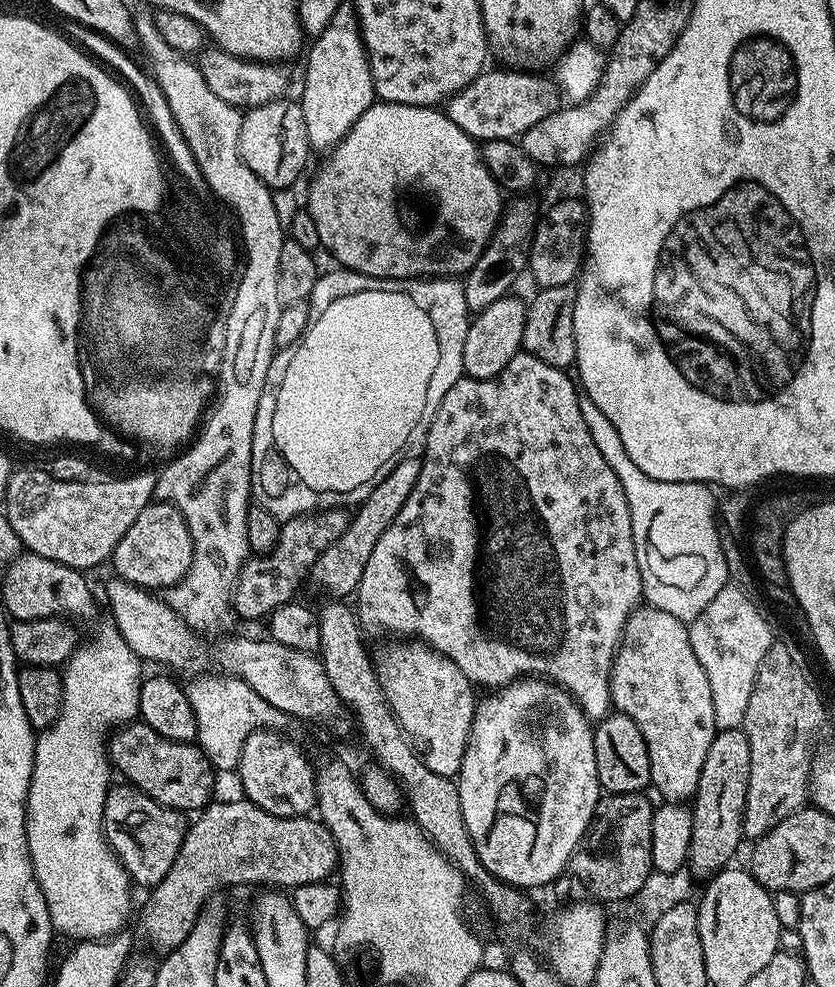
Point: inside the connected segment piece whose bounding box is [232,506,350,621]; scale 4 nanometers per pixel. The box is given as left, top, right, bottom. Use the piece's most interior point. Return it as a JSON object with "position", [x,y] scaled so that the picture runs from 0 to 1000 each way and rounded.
{"position":[319,589]}

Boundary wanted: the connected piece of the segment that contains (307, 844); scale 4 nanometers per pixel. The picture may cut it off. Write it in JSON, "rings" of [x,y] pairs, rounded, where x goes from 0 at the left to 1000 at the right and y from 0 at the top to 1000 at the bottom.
{"rings":[[[286,809],[287,811],[275,811],[273,813],[261,813],[261,811],[250,814],[232,830],[231,835],[224,838],[220,844],[218,857],[214,859],[213,868],[208,869],[208,877],[204,877],[204,886],[199,886],[199,890],[194,890],[194,894],[189,894],[187,899],[176,905],[177,913],[172,916],[172,921],[168,924],[168,944],[192,964],[192,967],[207,965],[213,957],[223,950],[223,946],[228,946],[228,942],[232,942],[232,934],[237,930],[241,920],[260,907],[262,900],[273,900],[277,896],[316,896],[311,898],[325,898],[331,902],[349,902],[357,898],[366,898],[371,894],[381,894],[382,892],[392,893],[393,888],[404,882],[405,868],[402,865],[402,854],[395,845],[395,841],[384,835],[382,830],[375,829],[372,826],[366,827],[333,827],[323,825],[322,822],[314,821],[307,814],[299,813],[296,809]]]}

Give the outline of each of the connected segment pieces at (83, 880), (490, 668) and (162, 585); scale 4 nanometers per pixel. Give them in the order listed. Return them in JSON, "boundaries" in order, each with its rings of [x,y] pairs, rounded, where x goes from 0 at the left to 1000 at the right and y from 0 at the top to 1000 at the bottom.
{"boundaries":[[[[126,630],[105,649],[97,651],[87,661],[81,672],[75,674],[74,684],[77,687],[77,702],[74,703],[74,719],[72,726],[67,728],[59,738],[51,739],[43,747],[43,763],[41,764],[41,780],[36,788],[36,800],[34,801],[34,812],[29,818],[29,832],[31,833],[31,853],[34,854],[34,864],[36,873],[41,877],[41,886],[46,898],[57,915],[60,922],[60,934],[68,945],[77,948],[87,948],[86,952],[95,954],[101,952],[126,952],[147,941],[153,935],[153,927],[158,924],[158,903],[160,897],[153,891],[153,882],[144,875],[144,870],[134,863],[128,849],[125,847],[125,814],[129,807],[129,799],[137,790],[137,779],[129,768],[129,755],[127,753],[132,740],[138,740],[154,732],[162,730],[168,724],[168,695],[170,684],[168,685],[170,670],[168,666],[151,655],[151,646],[139,637],[138,632]]],[[[625,355],[611,363],[592,383],[570,385],[566,381],[556,381],[534,395],[529,407],[521,410],[516,418],[517,427],[516,421],[511,427],[513,439],[508,442],[501,488],[496,488],[496,496],[491,496],[486,513],[477,517],[477,525],[472,525],[462,541],[453,545],[453,553],[448,553],[443,569],[438,569],[434,590],[424,601],[424,619],[432,637],[442,645],[455,644],[459,640],[471,640],[474,646],[499,644],[499,649],[539,667],[539,671],[544,671],[544,675],[549,675],[566,694],[575,696],[576,693],[584,697],[580,699],[598,699],[624,687],[660,687],[695,714],[705,730],[717,732],[729,724],[733,717],[733,668],[738,666],[738,657],[754,622],[768,611],[771,595],[764,578],[754,513],[750,509],[747,493],[745,488],[740,488],[740,480],[726,472],[726,464],[716,460],[716,452],[711,452],[711,444],[707,444],[707,436],[702,436],[697,415],[692,415],[696,398],[686,382],[680,380],[677,374],[659,371],[649,367],[649,363],[640,363],[640,359]]],[[[200,509],[176,511],[170,521],[160,525],[160,533],[146,541],[146,549],[141,549],[132,564],[132,571],[139,574],[138,583],[143,587],[178,598],[200,598],[208,594],[220,585],[223,578],[228,578],[229,568],[230,546],[223,525]]]]}

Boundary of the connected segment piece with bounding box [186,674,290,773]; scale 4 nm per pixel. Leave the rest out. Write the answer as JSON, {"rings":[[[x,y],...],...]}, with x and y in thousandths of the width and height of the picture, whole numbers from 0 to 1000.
{"rings":[[[236,683],[224,690],[223,700],[225,710],[232,719],[235,728],[234,753],[247,764],[247,768],[260,783],[281,783],[287,776],[290,768],[290,756],[295,756],[295,748],[299,748],[302,742],[315,742],[317,740],[340,740],[347,734],[347,727],[333,715],[323,715],[314,703],[305,701],[295,691],[290,691],[283,685],[272,683]]]}

